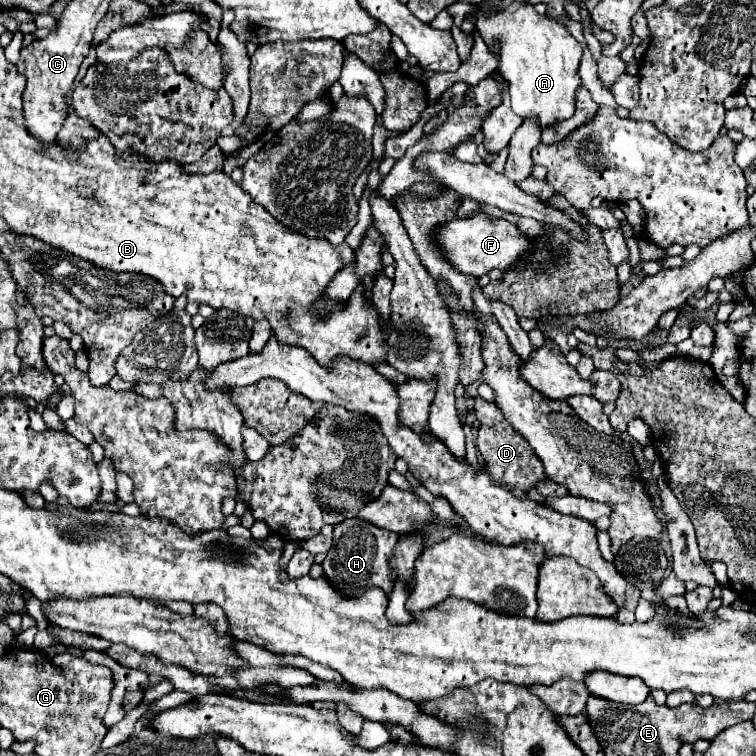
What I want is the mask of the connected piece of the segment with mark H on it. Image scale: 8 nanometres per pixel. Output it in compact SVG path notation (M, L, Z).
M350 518L334 526L334 542L332 548L326 554L324 576L332 582L334 588L338 588L346 596L360 596L368 588L382 588L386 594L392 592L392 580L394 570L390 566L390 558L394 556L396 542L400 540L400 534L388 532L384 528L376 528L374 524L368 524L368 520Z

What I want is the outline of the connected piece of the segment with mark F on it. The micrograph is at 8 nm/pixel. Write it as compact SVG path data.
M476 212L476 216L466 216L464 220L452 220L452 224L444 224L444 228L436 232L436 244L440 244L440 252L448 256L448 264L452 264L458 272L474 278L488 274L492 268L512 268L528 250L528 238L514 224L502 218L490 218L484 212Z

